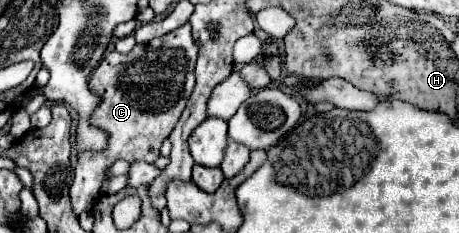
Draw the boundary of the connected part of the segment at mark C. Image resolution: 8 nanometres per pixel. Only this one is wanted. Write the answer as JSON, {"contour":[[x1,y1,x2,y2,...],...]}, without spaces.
{"contour":[[184,23,182,27,156,37,146,45,136,45,126,55,118,51,110,51,104,55,102,63,90,77,90,91,100,99,92,115,92,123,108,131,110,141,108,147,100,153,78,155,74,181,70,185,70,203,76,217,92,209,92,205,100,197,104,173,114,161,126,159,130,163,154,163,158,159,162,141,178,123,192,93,196,59,198,45,192,39,190,23]]}

